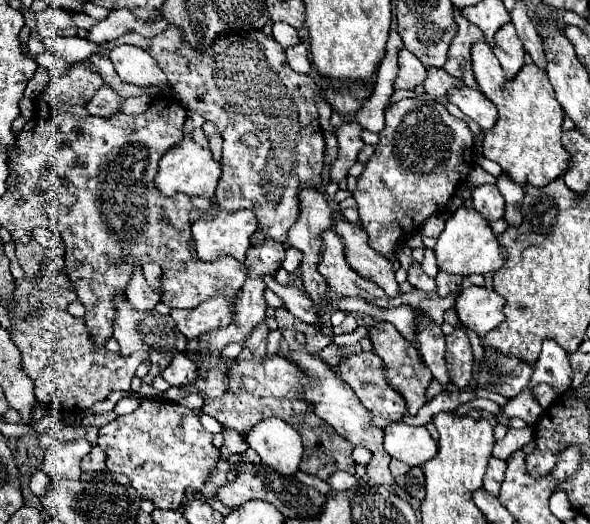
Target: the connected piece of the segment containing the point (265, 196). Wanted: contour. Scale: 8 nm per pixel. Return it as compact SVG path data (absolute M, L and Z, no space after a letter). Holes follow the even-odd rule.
M168 26L162 36L154 40L146 40L144 36L138 36L136 32L126 32L114 44L96 46L90 44L86 38L46 38L46 48L54 54L62 56L66 62L82 62L88 60L92 54L106 52L112 46L120 44L132 44L138 48L144 48L150 52L150 56L158 62L162 72L168 76L168 82L176 94L176 98L184 104L186 110L198 112L204 120L210 120L216 124L224 138L222 146L222 178L216 188L216 204L222 210L250 210L254 212L258 220L256 232L250 236L250 242L262 242L266 238L272 238L276 242L286 244L286 232L288 228L298 220L298 188L302 182L310 182L314 186L322 184L320 172L322 172L322 160L324 160L324 138L322 128L318 124L318 110L314 104L314 96L320 94L320 88L312 80L312 76L296 74L290 70L286 62L286 54L282 48L278 48L278 42L274 38L264 36L264 32L248 32L244 36L224 36L218 38L204 54L198 54L190 46L184 44L178 28ZM246 132L256 134L258 148L248 148L242 142L242 136Z

